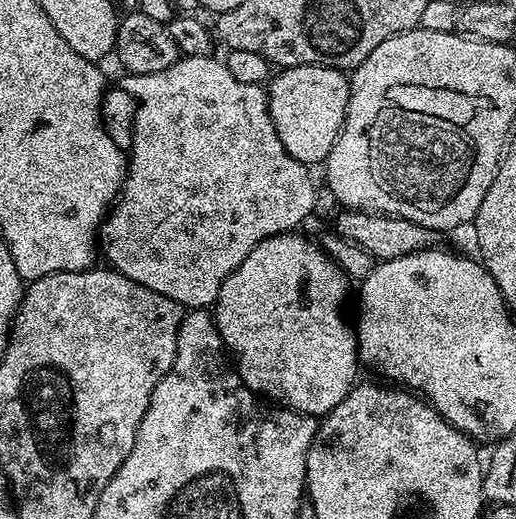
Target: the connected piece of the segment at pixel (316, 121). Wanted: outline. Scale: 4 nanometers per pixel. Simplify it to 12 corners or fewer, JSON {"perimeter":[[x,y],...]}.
{"perimeter":[[289,66],[266,86],[270,120],[294,160],[327,159],[349,81]]}

